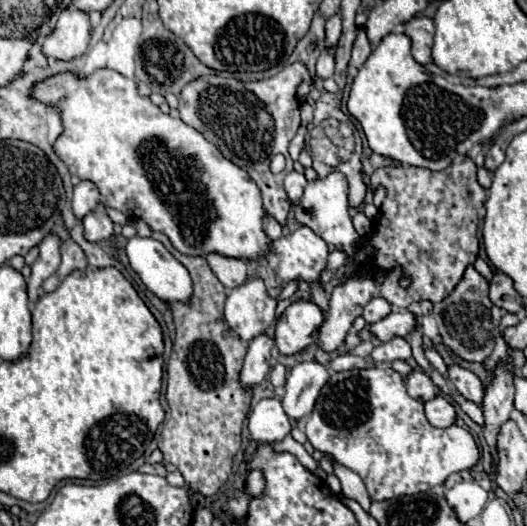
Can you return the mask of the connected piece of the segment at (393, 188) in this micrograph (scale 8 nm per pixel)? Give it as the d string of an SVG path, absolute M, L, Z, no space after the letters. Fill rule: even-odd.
M470 158L454 162L440 172L414 166L378 168L370 176L370 186L372 190L378 186L386 188L376 232L370 236L374 246L374 260L370 262L374 268L384 268L390 274L382 284L374 278L360 280L354 274L332 290L328 314L318 330L318 344L324 352L334 352L342 346L354 318L362 314L372 298L382 296L400 308L408 308L420 300L442 302L460 282L466 266L474 264L478 256L478 212L486 202L486 194L476 180L476 164ZM400 274L412 278L408 288L398 284Z

